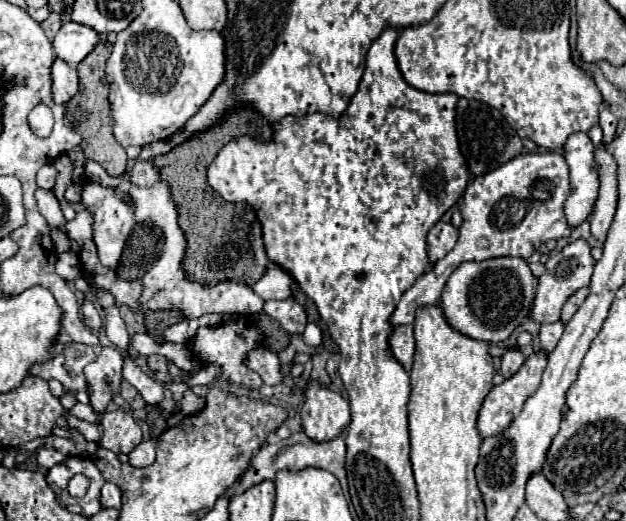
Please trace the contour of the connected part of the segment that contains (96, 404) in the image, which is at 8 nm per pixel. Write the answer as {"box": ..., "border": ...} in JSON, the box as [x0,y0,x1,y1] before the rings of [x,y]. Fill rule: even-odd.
{"box":[83,348,123,414],"border":[[[101,348],[97,358],[83,368],[91,408],[101,414],[107,404],[121,392],[123,356],[117,348]]]}

